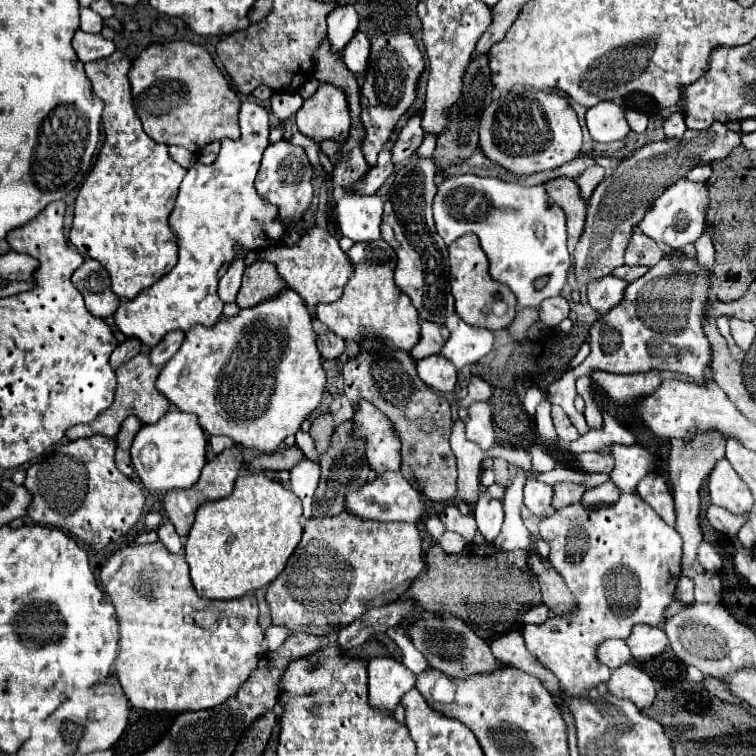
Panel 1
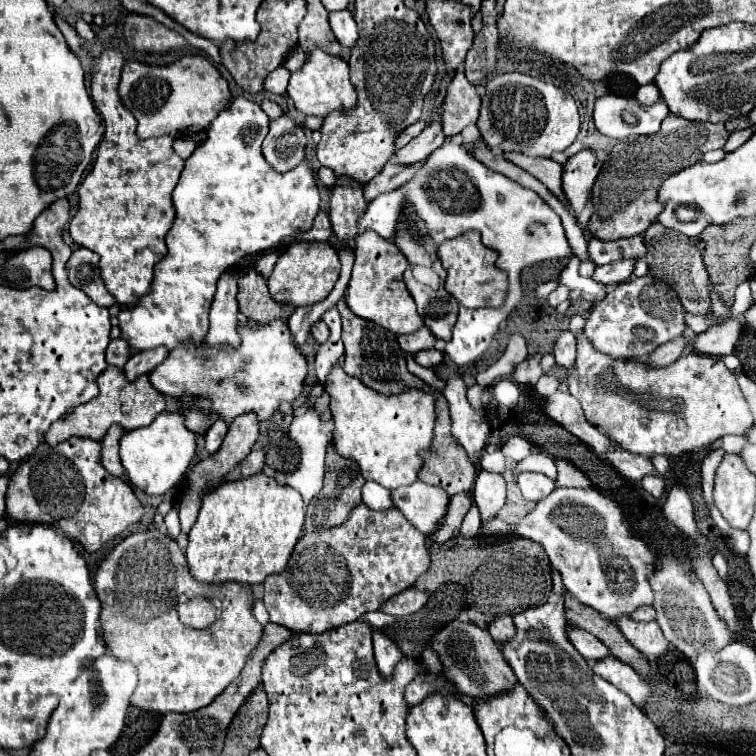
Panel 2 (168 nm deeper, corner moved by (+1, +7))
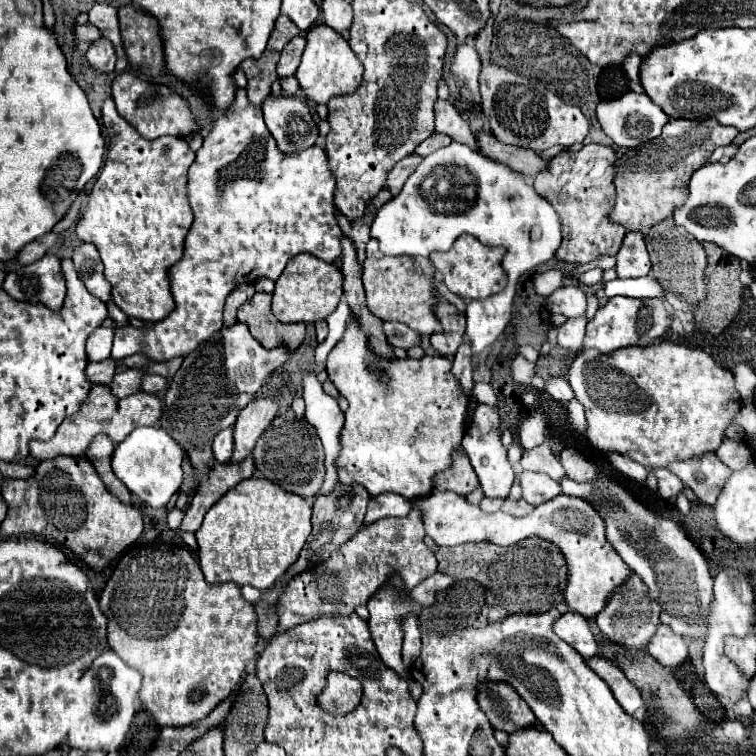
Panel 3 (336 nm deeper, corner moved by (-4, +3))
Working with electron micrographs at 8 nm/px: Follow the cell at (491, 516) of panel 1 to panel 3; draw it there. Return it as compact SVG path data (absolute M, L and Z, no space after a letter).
M479 404L473 410L471 422L467 426L467 432L463 436L463 450L469 456L481 488L485 492L485 496L489 498L507 498L511 486L513 486L513 468L511 462L507 460L507 448L501 444L501 428L499 428L501 420L499 420L499 412L497 406L487 406L487 404Z

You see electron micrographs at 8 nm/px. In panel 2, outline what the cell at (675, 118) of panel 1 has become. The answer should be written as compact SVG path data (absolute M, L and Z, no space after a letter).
M608 94L598 98L594 104L596 130L610 138L654 134L660 130L660 124L668 114L670 110L664 100L656 102L656 106L640 108L636 98Z

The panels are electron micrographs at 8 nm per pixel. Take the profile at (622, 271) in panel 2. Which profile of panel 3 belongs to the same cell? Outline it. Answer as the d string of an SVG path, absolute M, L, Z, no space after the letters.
M627 232L617 252L617 276L619 278L639 278L647 276L651 270L651 260L645 248L643 232Z

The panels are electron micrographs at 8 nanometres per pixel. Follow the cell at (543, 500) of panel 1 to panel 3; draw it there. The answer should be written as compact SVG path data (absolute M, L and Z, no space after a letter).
M523 472L519 476L519 482L521 482L521 488L523 488L523 498L531 506L539 506L539 504L561 494L559 482L551 480L543 472Z

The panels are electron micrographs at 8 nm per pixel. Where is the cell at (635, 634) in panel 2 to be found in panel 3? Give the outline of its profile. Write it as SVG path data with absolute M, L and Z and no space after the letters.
M659 624L657 634L653 636L647 652L665 668L679 668L687 656L689 656L689 646L685 638L673 634L673 630L665 624Z

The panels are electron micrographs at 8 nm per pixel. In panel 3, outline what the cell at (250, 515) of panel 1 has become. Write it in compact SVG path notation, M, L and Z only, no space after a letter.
M249 478L233 486L219 498L201 528L197 530L199 566L209 584L235 582L267 590L299 558L307 536L311 534L311 504L269 482L267 478Z

